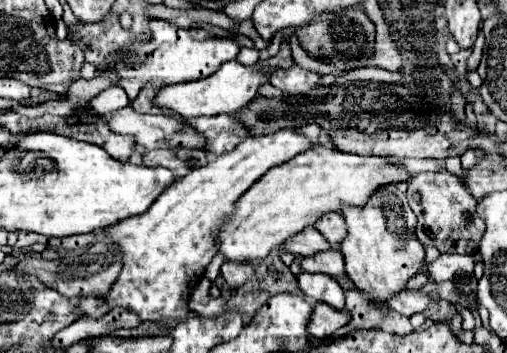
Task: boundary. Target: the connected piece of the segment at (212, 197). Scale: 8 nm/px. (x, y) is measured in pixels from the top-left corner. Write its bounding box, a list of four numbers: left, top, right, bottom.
[100,128,314,320]

